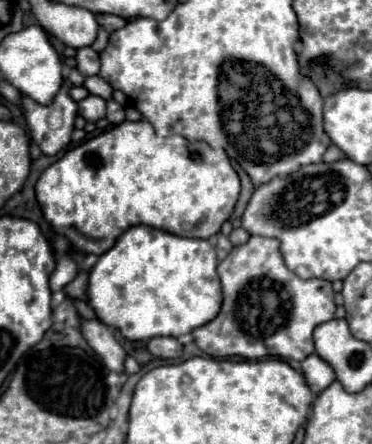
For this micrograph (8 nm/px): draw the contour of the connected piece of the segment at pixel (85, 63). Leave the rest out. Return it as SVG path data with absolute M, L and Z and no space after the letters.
M83 47L77 51L77 69L83 77L91 77L91 75L97 75L99 73L99 67L101 67L101 61L99 61L99 53L95 53L91 47Z

